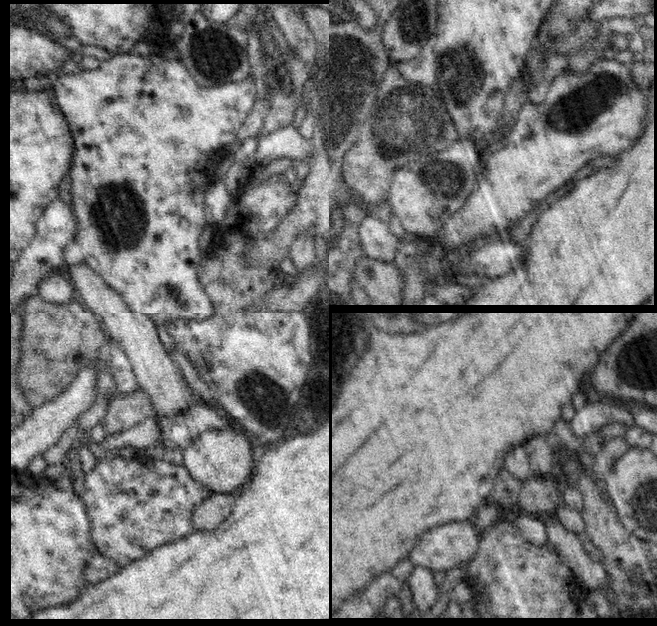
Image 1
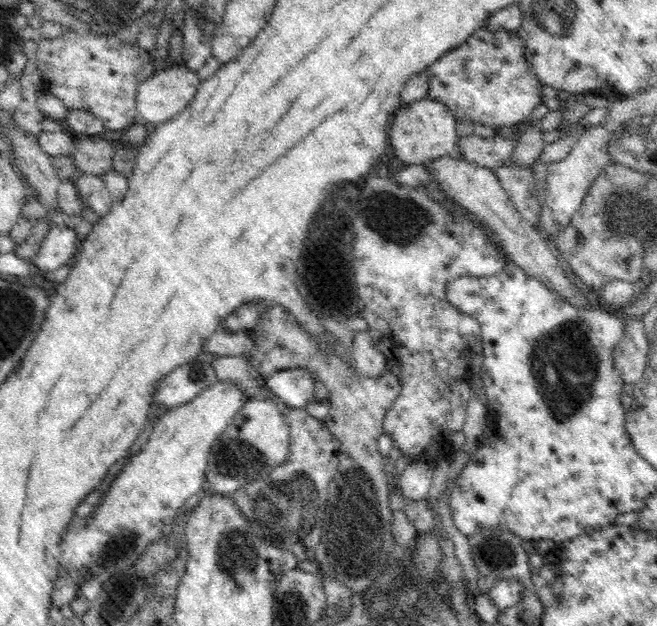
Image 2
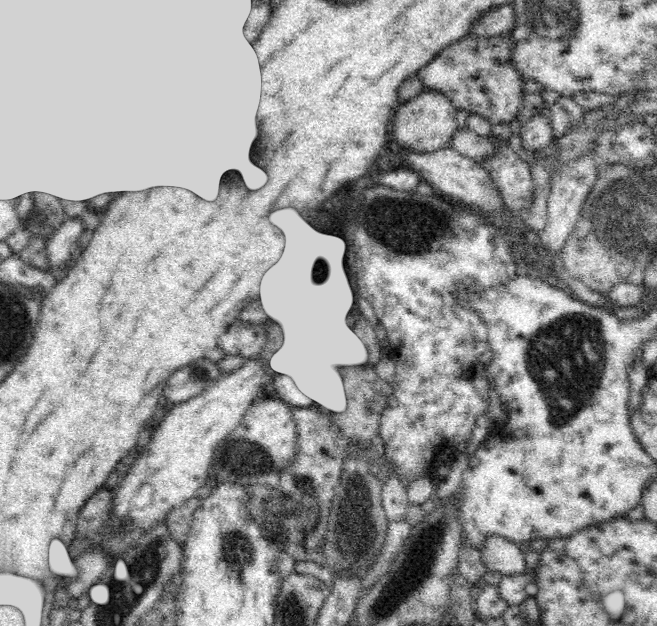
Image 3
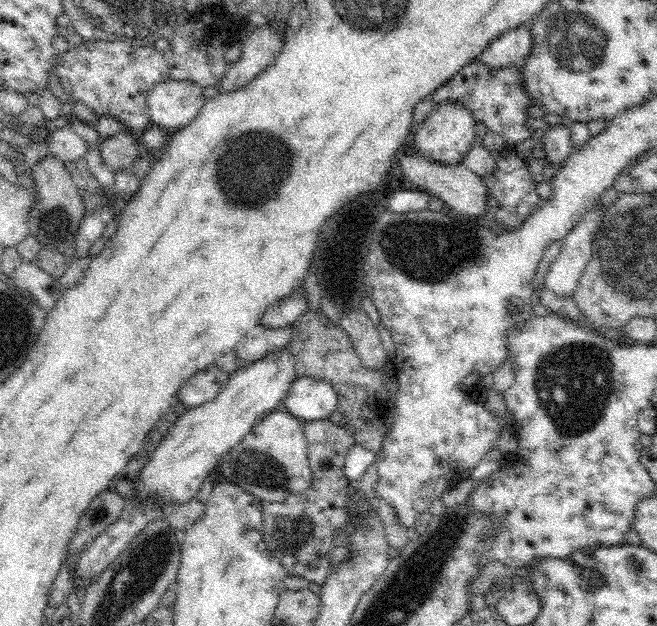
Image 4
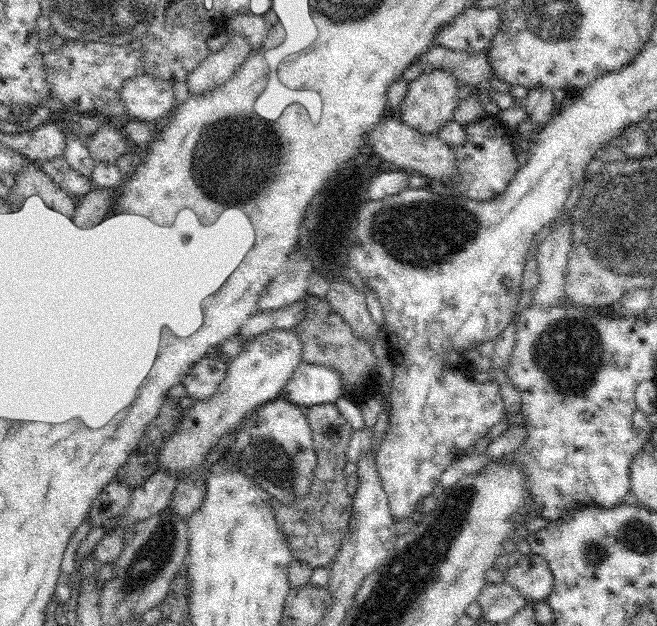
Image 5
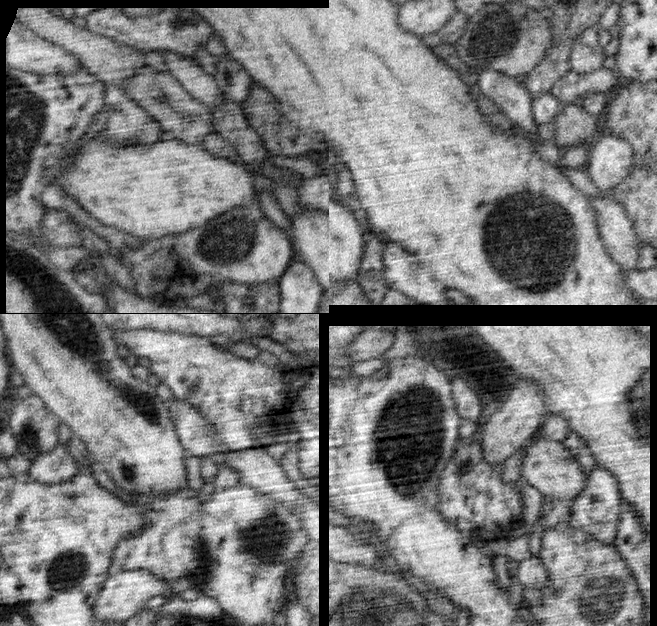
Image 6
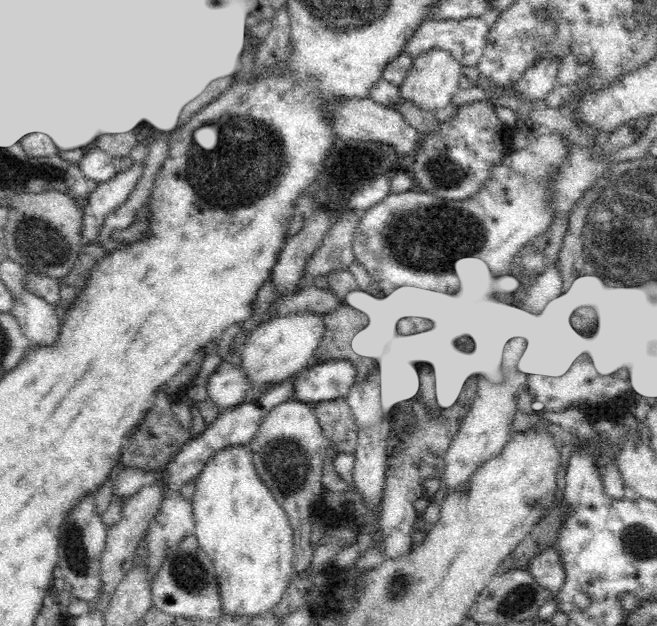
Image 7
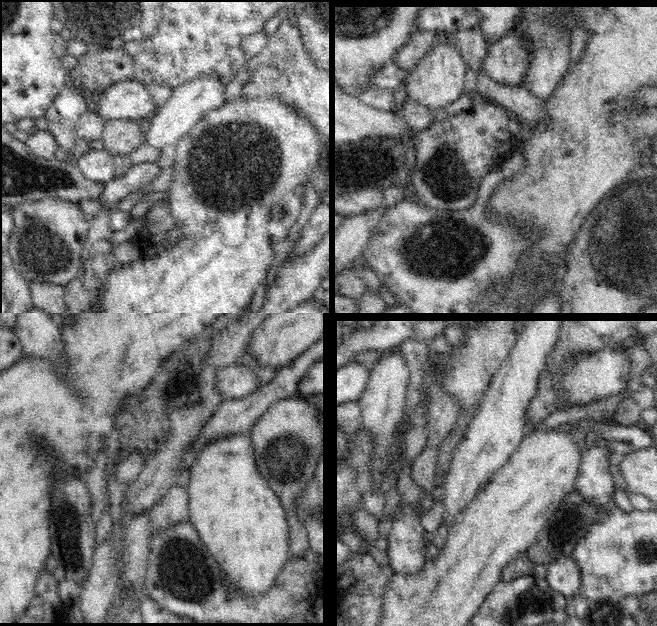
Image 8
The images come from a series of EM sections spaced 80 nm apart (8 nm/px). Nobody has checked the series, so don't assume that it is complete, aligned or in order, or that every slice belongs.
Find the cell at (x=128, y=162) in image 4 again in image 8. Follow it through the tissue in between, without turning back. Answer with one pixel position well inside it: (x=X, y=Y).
(x=122, y=138)

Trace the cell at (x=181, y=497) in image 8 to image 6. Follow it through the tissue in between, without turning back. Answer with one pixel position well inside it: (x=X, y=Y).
(x=186, y=119)

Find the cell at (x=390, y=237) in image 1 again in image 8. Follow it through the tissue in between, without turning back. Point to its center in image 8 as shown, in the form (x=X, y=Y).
(x=346, y=385)

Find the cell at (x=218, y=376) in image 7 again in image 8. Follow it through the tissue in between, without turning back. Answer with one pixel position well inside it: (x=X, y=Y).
(x=238, y=381)

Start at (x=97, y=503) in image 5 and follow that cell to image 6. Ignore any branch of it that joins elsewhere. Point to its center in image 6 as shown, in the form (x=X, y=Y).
(x=236, y=85)

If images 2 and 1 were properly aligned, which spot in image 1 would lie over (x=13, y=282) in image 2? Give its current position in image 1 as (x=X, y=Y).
(x=636, y=390)

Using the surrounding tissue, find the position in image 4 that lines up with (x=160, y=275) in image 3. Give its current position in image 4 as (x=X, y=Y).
(x=171, y=281)

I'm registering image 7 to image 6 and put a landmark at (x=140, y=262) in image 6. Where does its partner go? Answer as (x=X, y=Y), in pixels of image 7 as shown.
(x=318, y=547)

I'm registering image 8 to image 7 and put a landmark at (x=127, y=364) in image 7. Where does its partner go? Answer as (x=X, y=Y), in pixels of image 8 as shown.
(x=121, y=360)

